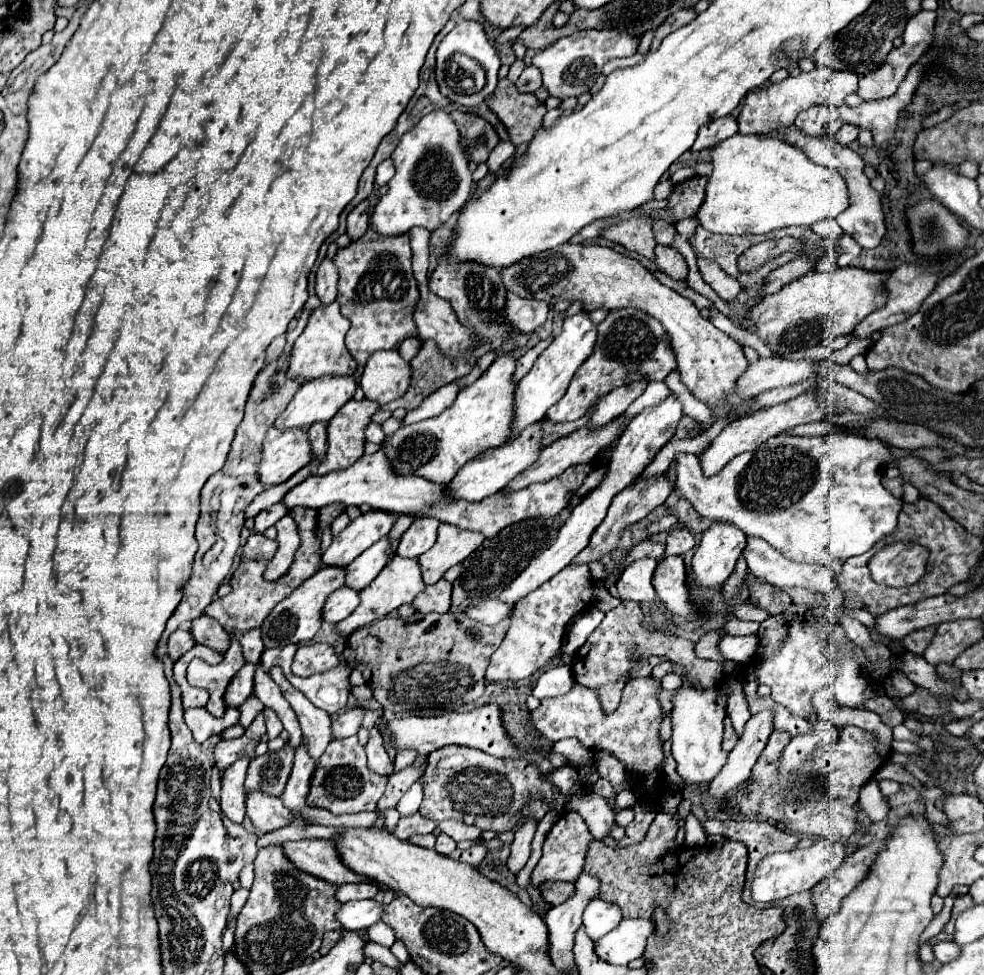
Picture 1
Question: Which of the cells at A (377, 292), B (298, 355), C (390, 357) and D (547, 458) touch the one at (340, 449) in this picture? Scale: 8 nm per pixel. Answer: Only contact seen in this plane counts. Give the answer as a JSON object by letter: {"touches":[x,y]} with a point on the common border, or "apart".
{"A":"apart","B":"apart","C":{"touches":[373,400]},"D":"apart"}

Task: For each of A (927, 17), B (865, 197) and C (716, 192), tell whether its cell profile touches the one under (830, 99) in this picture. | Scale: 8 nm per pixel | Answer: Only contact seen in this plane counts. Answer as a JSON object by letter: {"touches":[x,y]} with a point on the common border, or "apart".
{"A":{"touches":[857,84]},"B":{"touches":[783,127]},"C":{"touches":[757,133]}}

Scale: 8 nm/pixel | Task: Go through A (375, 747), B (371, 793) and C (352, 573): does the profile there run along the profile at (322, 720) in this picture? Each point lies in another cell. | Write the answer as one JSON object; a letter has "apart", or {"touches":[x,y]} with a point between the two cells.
{"A":"apart","B":{"touches":[321,756]},"C":"apart"}

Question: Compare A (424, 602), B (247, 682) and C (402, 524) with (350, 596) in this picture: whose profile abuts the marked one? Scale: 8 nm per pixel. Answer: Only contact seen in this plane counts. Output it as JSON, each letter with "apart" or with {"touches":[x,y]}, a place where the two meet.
{"A":"apart","B":"apart","C":"apart"}

